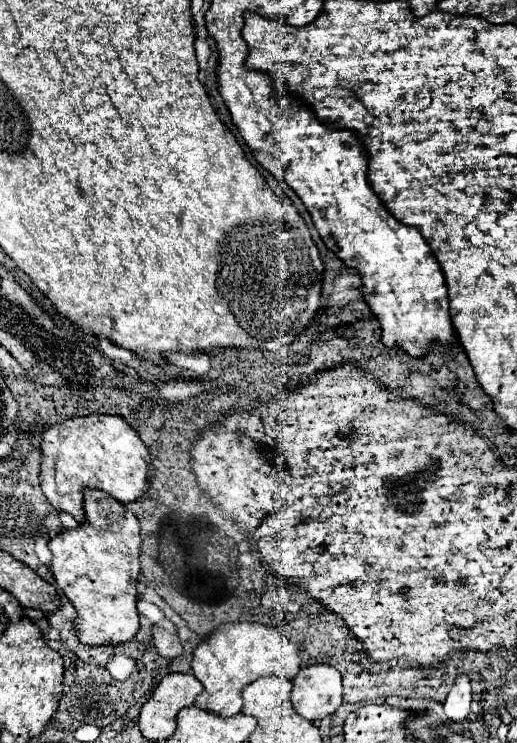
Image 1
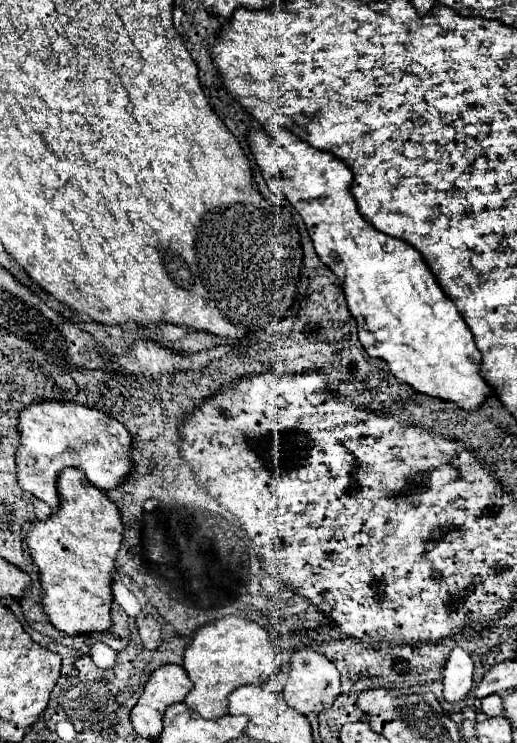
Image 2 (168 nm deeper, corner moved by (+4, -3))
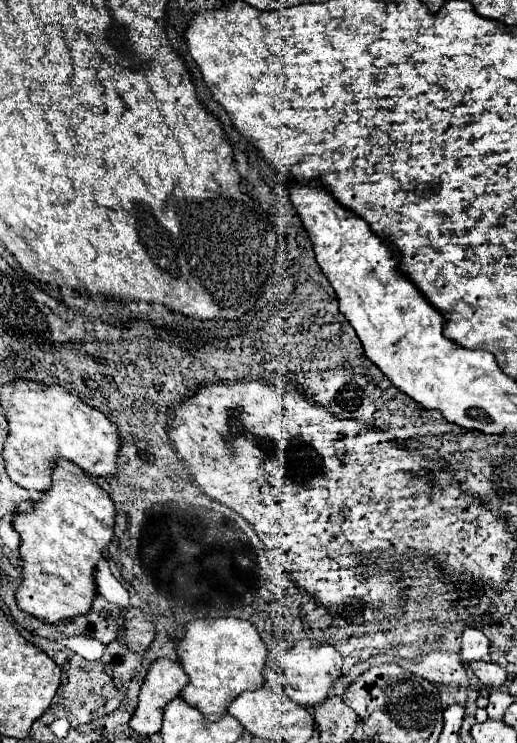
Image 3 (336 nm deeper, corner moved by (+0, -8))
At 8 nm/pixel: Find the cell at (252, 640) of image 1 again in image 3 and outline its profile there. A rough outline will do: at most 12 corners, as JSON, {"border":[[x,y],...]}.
{"border":[[194,619],[180,697],[218,721],[264,683],[268,649],[244,619]]}

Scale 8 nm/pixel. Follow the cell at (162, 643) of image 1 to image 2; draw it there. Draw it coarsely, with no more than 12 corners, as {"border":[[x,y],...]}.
{"border":[[150,614],[136,618],[138,634],[148,650],[162,644],[160,622]]}

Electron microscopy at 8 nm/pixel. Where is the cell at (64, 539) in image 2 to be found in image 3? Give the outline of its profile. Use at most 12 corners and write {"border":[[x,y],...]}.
{"border":[[58,457],[52,485],[16,513],[16,605],[84,615],[114,535],[114,503]]}

